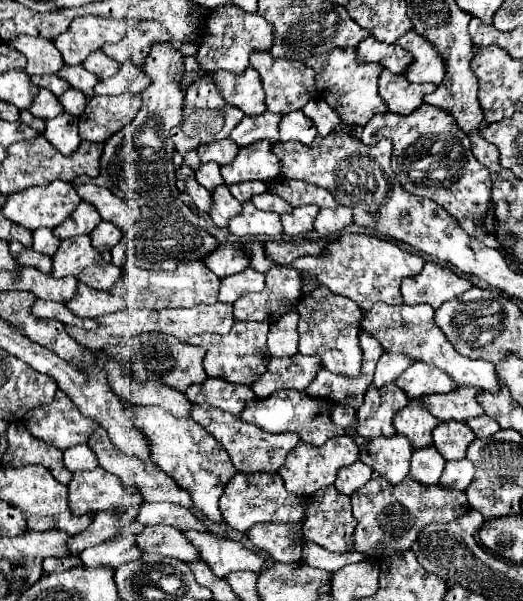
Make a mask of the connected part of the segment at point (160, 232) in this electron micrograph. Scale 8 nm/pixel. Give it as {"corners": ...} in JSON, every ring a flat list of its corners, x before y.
{"corners":[[170,44,152,46,144,64,144,72,152,78,152,84,142,92,142,108,126,128,118,130,104,144,100,176,90,180,96,186,106,186,118,198,134,200,142,208,142,220,138,220,138,224,134,224,112,248,112,262,120,268,124,264,136,264,144,270,168,272,184,260,204,260,204,256,218,248,218,240,202,228,198,214,178,198,180,190,176,186,172,164,174,144,170,128,182,122,184,92,178,86,182,58,184,56]]}

